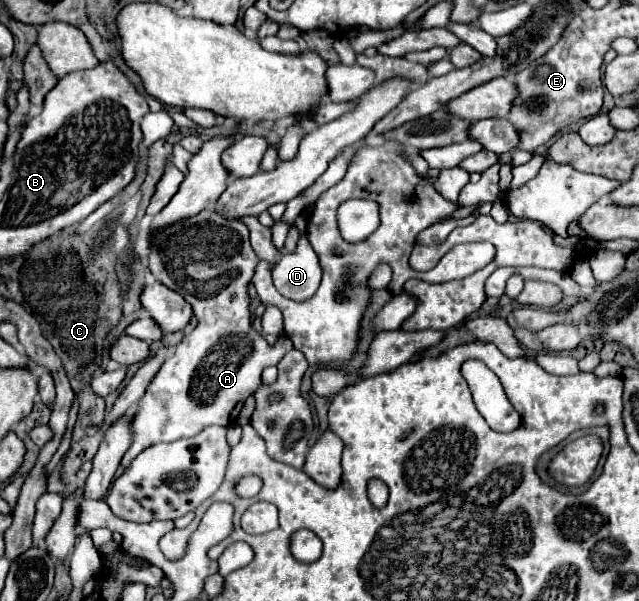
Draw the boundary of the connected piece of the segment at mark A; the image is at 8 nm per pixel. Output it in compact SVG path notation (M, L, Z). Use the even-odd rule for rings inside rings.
M213 217L211 221L193 225L187 221L175 223L161 233L155 235L155 245L151 247L149 255L149 267L151 273L169 289L181 293L195 309L195 317L201 321L187 339L183 339L175 347L175 355L163 361L163 367L159 369L159 375L151 381L151 387L147 387L143 399L139 401L133 421L131 421L131 447L121 459L121 465L127 469L131 461L147 447L163 441L177 441L191 435L197 435L209 425L229 427L237 419L237 411L243 407L243 401L255 393L255 389L261 383L261 371L269 365L277 365L285 353L293 349L293 343L289 337L281 335L275 345L269 345L261 333L255 331L251 323L251 311L249 311L249 283L255 273L255 267L259 263L259 257L249 245L249 231L243 221L229 221L223 217ZM191 257L209 257L209 263L205 261L193 261Z

